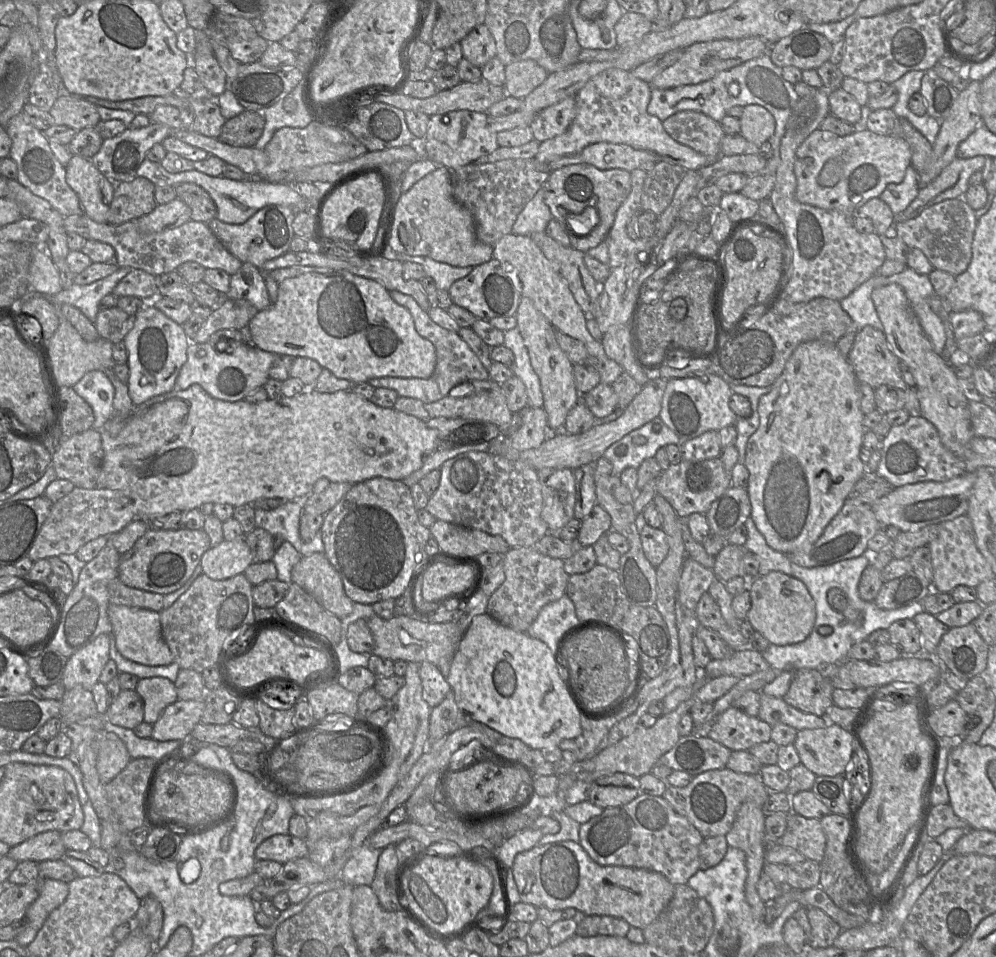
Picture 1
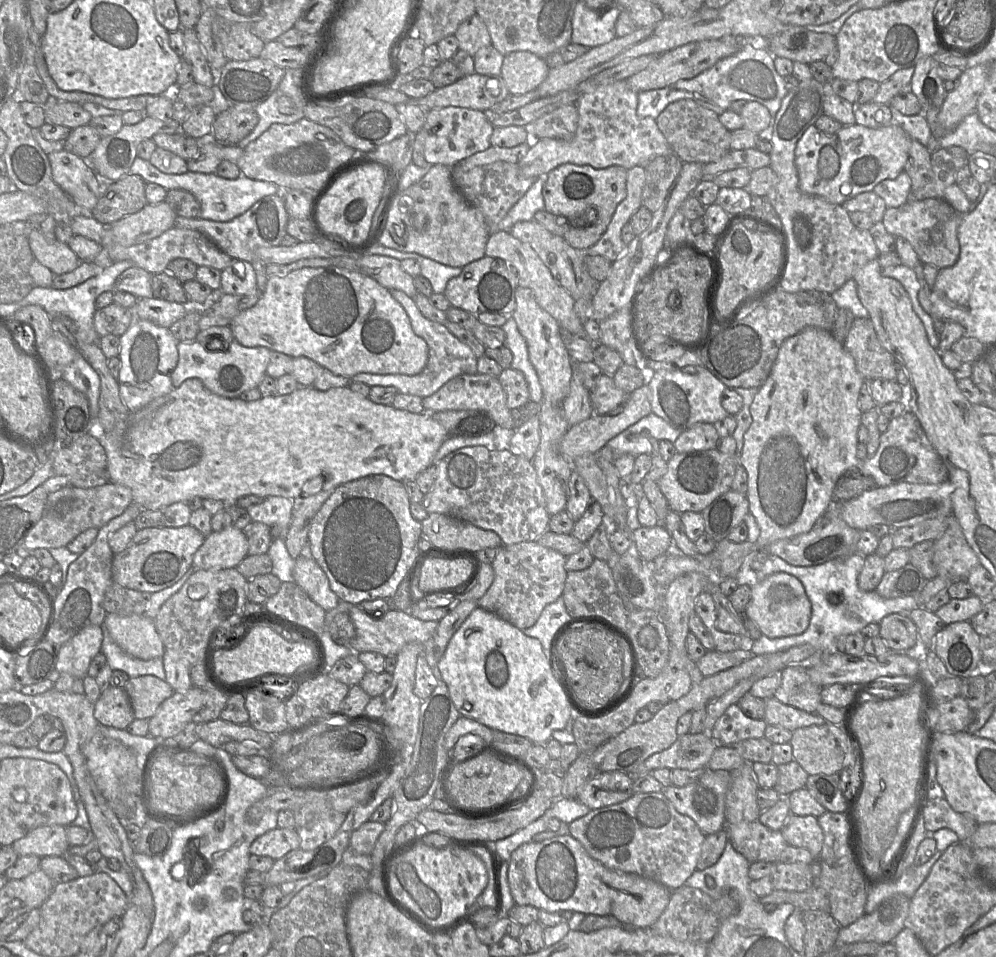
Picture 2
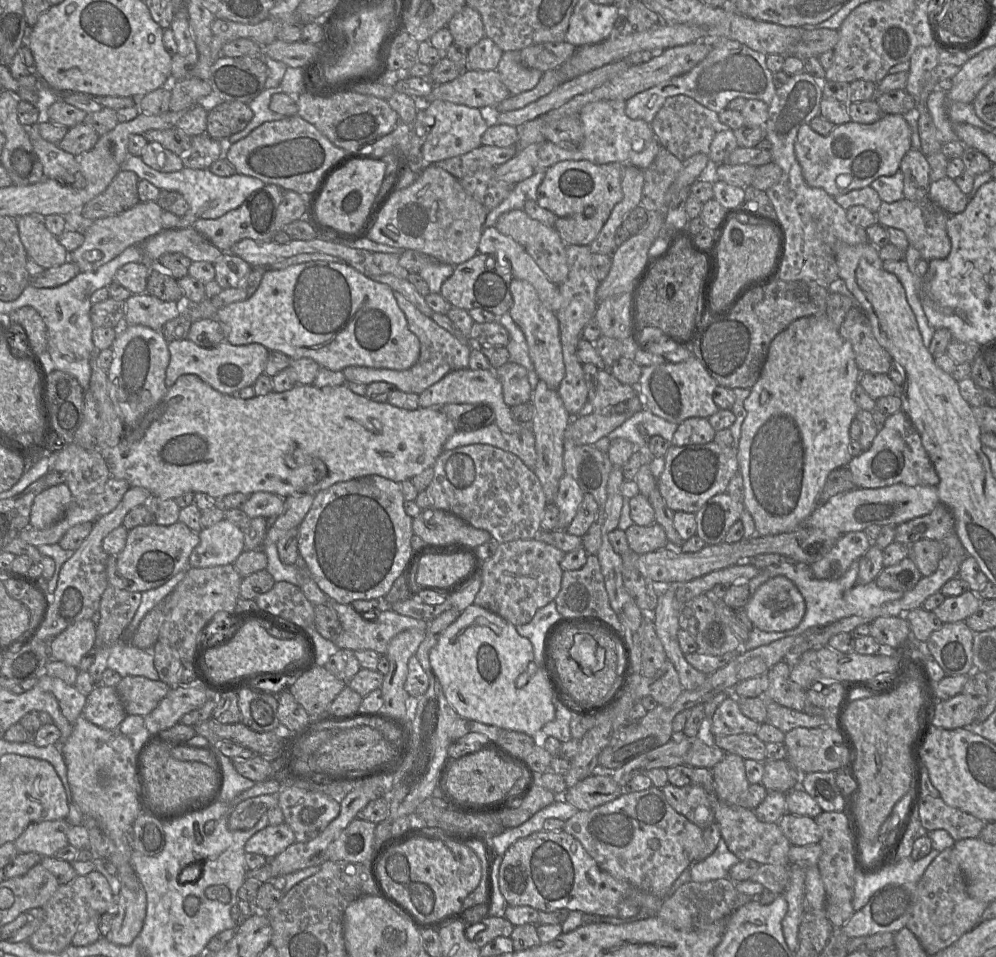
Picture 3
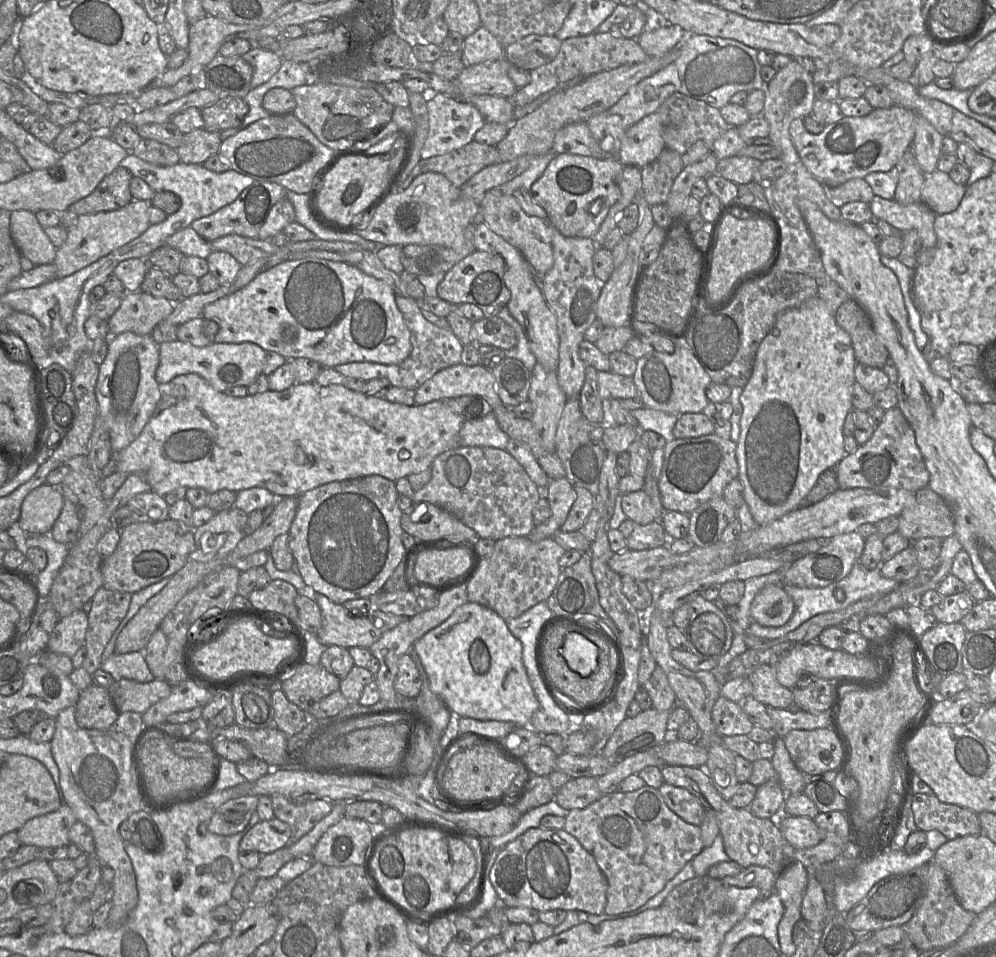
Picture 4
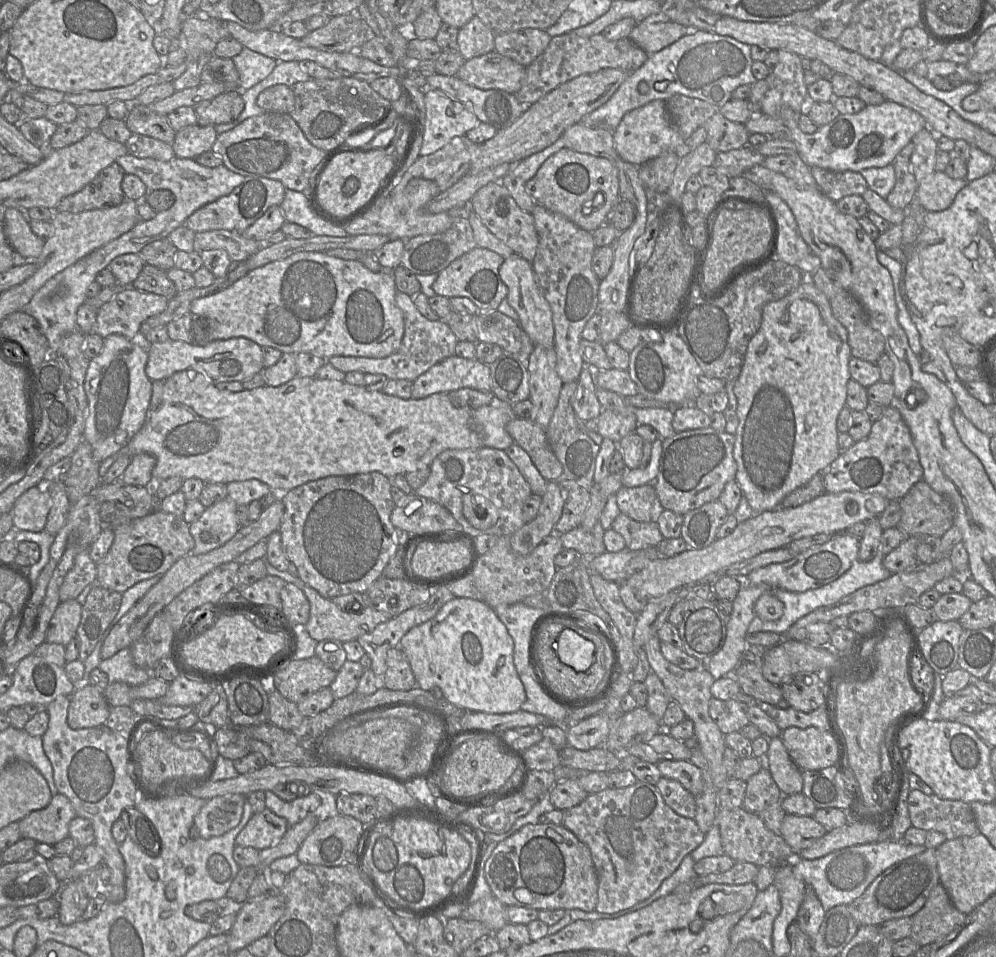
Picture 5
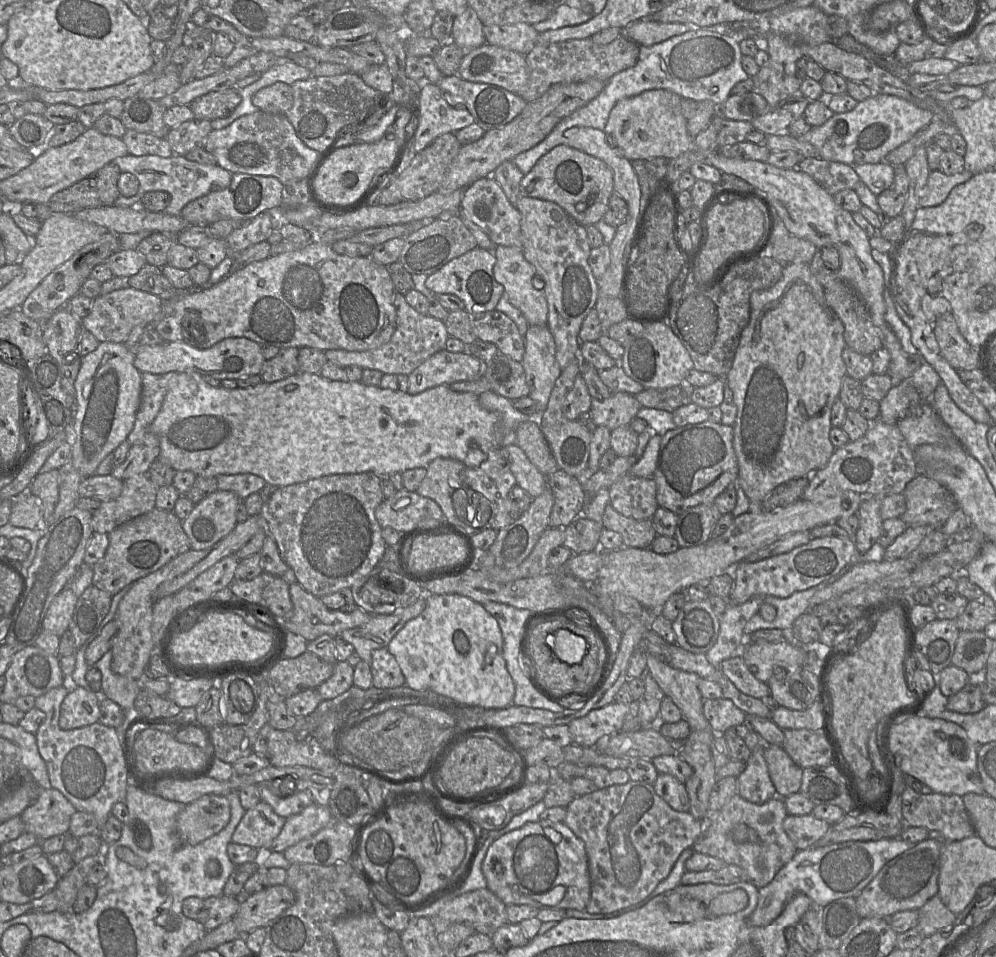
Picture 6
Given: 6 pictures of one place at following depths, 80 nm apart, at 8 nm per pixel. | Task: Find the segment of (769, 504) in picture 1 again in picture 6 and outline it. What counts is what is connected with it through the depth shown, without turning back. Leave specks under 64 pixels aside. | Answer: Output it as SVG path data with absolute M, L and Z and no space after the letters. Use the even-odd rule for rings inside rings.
M784 264L782 277L777 283L769 289L757 290L751 294L750 320L740 335L732 367L726 375L726 383L733 392L733 399L737 408L736 421L733 426L733 447L738 460L737 484L744 490L751 502L761 502L780 484L795 478L811 476L828 463L836 449L829 438L830 430L833 427L831 424L831 409L839 397L843 378L847 375L846 365L842 358L842 352L846 346L844 325L827 303L824 287L813 276L808 264Z

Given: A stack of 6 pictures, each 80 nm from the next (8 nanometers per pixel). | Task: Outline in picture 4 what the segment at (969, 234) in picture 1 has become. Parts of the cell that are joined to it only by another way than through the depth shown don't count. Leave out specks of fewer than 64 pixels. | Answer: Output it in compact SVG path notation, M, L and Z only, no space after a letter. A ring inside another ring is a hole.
M875 195L870 202L874 219L881 219L901 232L916 230L919 234L922 249L934 248L937 245L937 235L934 222L937 214L922 202L909 205L887 200Z

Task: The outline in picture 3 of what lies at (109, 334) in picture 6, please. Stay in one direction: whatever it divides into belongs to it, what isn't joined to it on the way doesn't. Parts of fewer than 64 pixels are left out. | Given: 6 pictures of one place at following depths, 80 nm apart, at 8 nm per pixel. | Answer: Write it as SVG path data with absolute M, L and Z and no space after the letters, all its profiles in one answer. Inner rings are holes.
M132 294L126 301L122 327L143 325L159 331L162 326L180 315L181 302L163 301L150 294Z

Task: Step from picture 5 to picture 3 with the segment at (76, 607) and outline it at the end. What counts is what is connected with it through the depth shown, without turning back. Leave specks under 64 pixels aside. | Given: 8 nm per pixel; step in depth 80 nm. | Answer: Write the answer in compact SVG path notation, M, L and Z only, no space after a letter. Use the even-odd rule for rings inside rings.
M90 619L70 625L50 642L50 660L76 667L95 644L96 626Z

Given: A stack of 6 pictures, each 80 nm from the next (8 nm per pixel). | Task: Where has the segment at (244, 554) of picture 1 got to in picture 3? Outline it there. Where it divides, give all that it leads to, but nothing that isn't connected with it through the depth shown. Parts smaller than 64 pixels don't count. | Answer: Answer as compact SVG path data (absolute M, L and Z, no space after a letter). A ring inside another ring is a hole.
M226 518L198 533L200 542L189 557L189 567L207 568L233 564L245 550L244 533Z

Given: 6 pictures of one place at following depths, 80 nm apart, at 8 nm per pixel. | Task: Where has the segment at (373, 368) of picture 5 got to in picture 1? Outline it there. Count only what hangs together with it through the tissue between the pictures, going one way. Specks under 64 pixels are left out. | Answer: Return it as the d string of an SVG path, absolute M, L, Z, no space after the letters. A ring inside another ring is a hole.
M396 290L389 291L389 294L396 303L410 311L417 333L435 346L436 366L429 378L381 377L370 379L368 381L370 385L375 388L392 389L397 392L398 396L418 399L424 404L428 404L444 398L458 384L471 380L490 379L488 370L456 332L444 329L432 321L427 311L423 310L413 297Z

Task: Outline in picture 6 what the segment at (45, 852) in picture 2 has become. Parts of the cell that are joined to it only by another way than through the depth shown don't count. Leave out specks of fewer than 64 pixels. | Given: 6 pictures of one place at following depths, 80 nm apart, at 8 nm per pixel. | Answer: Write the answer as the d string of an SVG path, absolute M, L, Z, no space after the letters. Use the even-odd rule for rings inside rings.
M43 789L36 801L27 807L21 816L24 831L34 834L39 840L52 836L67 834L69 832L70 820L76 812L74 805L57 789Z

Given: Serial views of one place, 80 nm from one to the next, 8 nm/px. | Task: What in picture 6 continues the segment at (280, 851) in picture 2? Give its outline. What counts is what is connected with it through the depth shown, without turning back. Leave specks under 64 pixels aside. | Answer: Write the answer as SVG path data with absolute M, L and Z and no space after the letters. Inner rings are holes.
M260 801L245 811L231 841L259 851L268 851L272 841L283 828L285 820L286 818L277 815L269 804Z

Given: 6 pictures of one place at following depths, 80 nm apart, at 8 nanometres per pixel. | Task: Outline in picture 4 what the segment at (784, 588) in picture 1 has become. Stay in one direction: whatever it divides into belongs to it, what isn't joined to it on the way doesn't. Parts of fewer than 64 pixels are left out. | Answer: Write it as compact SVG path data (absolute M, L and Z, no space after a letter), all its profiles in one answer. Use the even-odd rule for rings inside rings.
M774 584L764 586L754 597L750 607L752 620L768 627L784 625L794 611L793 599L783 588Z

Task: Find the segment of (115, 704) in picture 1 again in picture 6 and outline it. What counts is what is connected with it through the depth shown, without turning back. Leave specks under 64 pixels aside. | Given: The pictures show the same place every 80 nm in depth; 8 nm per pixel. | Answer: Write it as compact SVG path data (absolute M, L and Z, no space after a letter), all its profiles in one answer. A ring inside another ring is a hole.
M77 687L65 696L59 714L59 727L72 730L98 722L100 709L97 693Z

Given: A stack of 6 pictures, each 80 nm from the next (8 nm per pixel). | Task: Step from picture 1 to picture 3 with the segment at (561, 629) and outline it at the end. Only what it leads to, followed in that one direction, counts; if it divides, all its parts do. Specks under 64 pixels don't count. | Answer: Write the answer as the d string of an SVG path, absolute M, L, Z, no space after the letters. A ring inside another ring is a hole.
M554 601L538 609L532 620L524 625L516 626L516 631L522 637L527 638L533 645L534 659L538 666L544 656L545 640L550 628L563 617L556 608Z

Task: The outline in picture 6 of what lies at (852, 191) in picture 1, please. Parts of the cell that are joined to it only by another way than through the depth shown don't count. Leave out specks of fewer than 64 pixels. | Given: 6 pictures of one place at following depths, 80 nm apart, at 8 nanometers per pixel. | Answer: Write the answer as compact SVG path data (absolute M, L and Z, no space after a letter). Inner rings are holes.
M874 94L849 112L834 113L819 127L798 138L815 146L819 158L852 167L883 162L889 152L907 142L932 120L933 113L893 95Z

